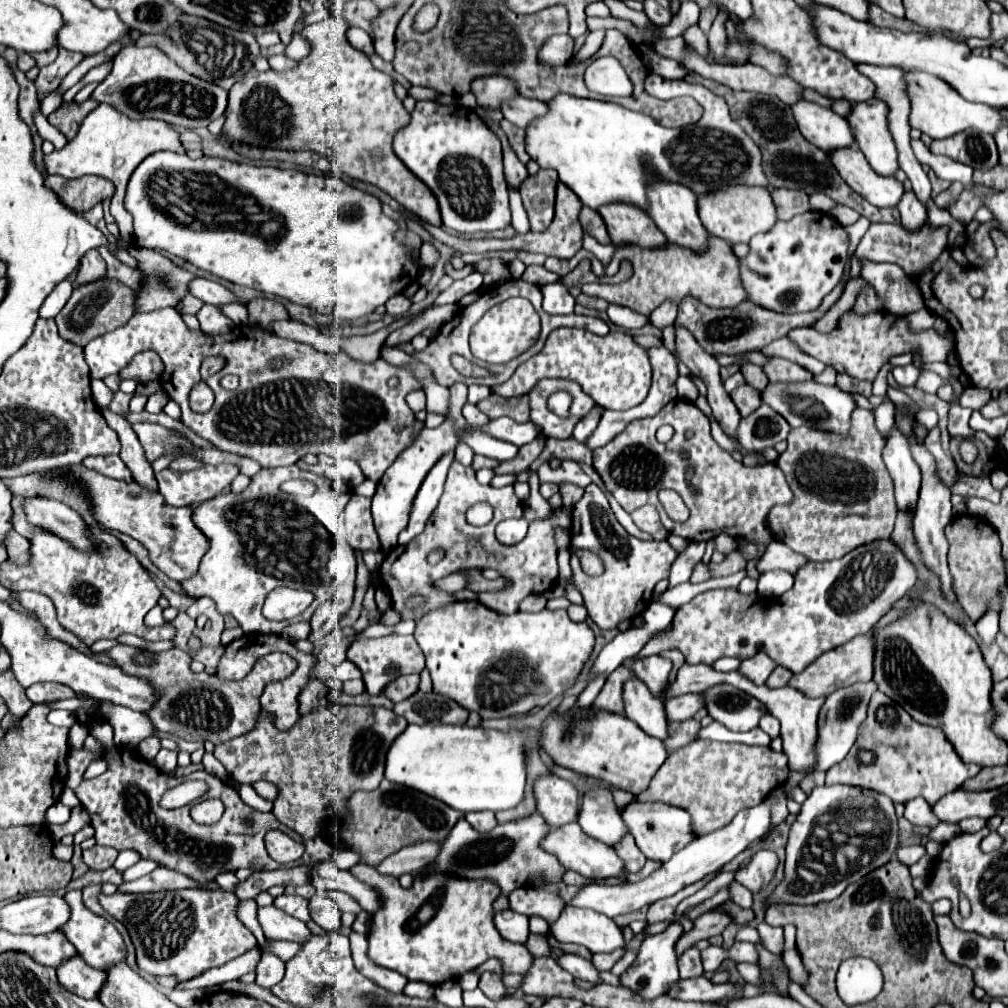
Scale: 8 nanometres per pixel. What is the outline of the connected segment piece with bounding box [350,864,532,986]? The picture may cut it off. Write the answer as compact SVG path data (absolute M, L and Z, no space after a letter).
M358 864L350 872L368 884L376 884L384 892L384 912L374 914L374 934L368 936L368 958L374 964L400 972L408 980L422 980L432 986L458 980L464 972L474 970L488 958L500 958L504 972L512 974L530 968L530 952L522 944L500 938L492 924L492 902L500 894L492 884L432 876L432 880L414 878L414 886L404 890L398 880L376 876L372 866Z

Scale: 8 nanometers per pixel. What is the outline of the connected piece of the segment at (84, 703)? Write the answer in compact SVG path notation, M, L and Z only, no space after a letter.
M70 698L70 700L54 702L52 708L64 708L72 712L86 708L86 710L94 710L102 714L102 718L108 720L108 724L114 728L114 742L118 748L136 748L144 738L156 734L156 728L152 720L148 718L148 714L134 712L134 710L104 702L104 700Z

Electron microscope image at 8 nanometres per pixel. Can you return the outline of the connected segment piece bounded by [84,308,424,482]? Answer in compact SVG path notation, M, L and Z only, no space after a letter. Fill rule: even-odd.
M160 308L152 312L136 312L126 326L90 340L84 350L88 350L88 358L118 358L120 368L124 368L128 360L141 351L158 352L158 356L164 362L162 388L174 402L180 404L182 422L188 428L192 428L198 436L212 442L216 448L248 456L264 468L296 464L298 458L302 458L304 454L328 454L356 460L364 476L368 480L378 482L388 470L388 466L396 460L396 456L404 448L408 448L414 442L416 434L424 428L424 424L416 420L414 412L404 400L408 392L422 389L420 382L406 368L390 366L382 358L378 358L372 364L362 364L352 360L346 352L318 352L308 344L284 340L264 328L236 326L232 332L220 336L208 336L204 332L196 334L186 328L182 316L174 308ZM208 356L224 356L226 368L222 368L218 374L206 380L206 384L212 388L216 396L212 410L206 414L196 414L188 406L188 390L192 388L192 384L200 382L200 364ZM272 356L288 356L288 364L282 370L260 370L264 368L264 364L268 364ZM226 374L240 374L240 386L234 392L226 392L218 384L220 378Z

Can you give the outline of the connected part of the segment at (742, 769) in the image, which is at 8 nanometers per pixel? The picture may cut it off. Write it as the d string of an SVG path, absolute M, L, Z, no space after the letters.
M694 740L678 750L674 750L666 762L660 766L656 776L652 778L652 784L644 796L638 796L640 802L666 802L678 808L684 808L694 824L696 834L704 836L710 834L724 824L730 824L732 818L744 810L760 804L776 786L784 784L788 778L788 758L784 752L774 752L770 746L748 746L748 744L724 744L724 742L712 742L712 740Z

